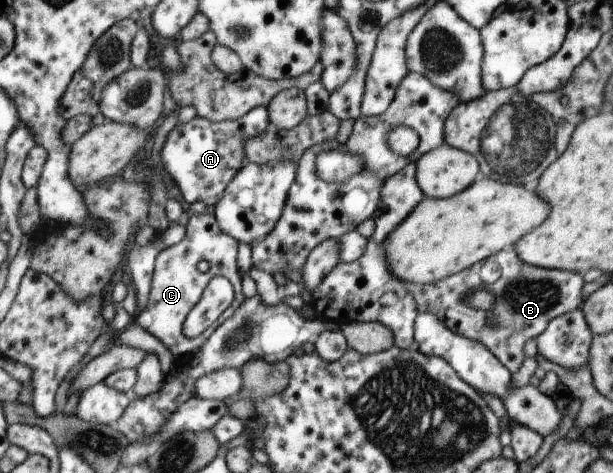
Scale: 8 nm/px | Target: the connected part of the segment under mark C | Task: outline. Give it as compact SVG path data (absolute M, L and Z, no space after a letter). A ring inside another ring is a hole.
M210 210L205 213L193 215L187 221L186 233L183 239L177 244L170 241L154 260L154 269L150 282L149 297L143 311L136 312L133 316L133 323L153 335L155 339L171 353L174 358L183 357L197 352L199 347L213 334L213 331L225 323L228 318L239 308L244 301L244 295L239 289L239 275L237 263L235 263L235 251L238 243L236 239L221 231L216 219ZM205 260L209 264L207 273L199 273L196 265L199 261ZM216 276L225 277L231 283L233 289L233 301L208 329L199 333L196 337L187 338L182 333L182 324L185 322L187 313L191 307L200 299L203 289L209 281Z

